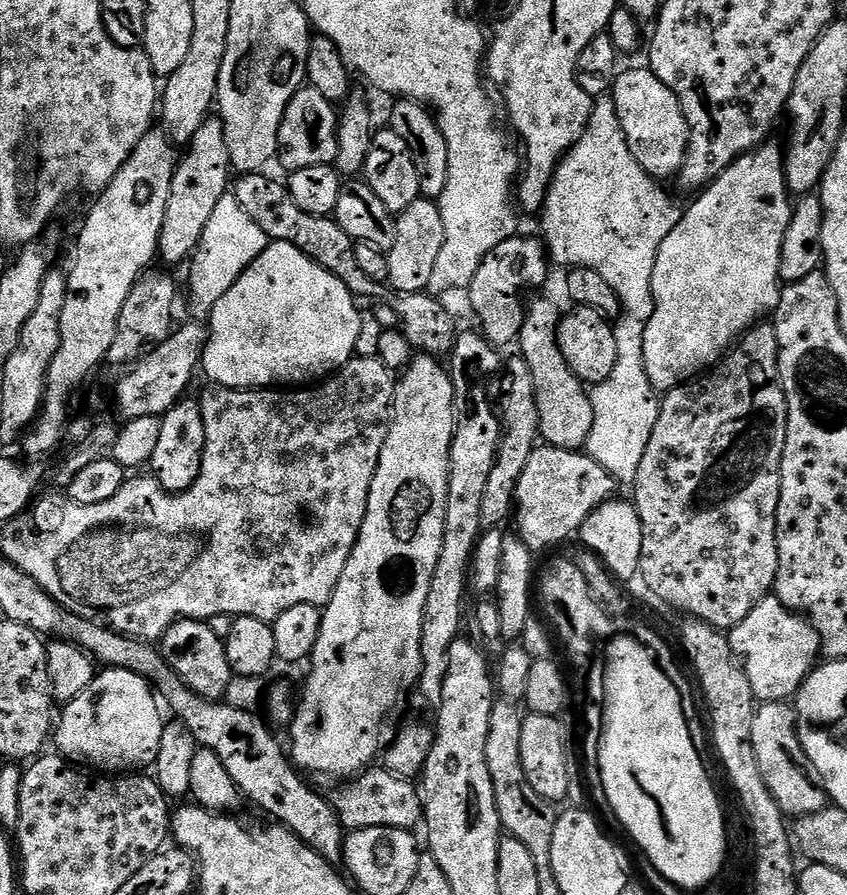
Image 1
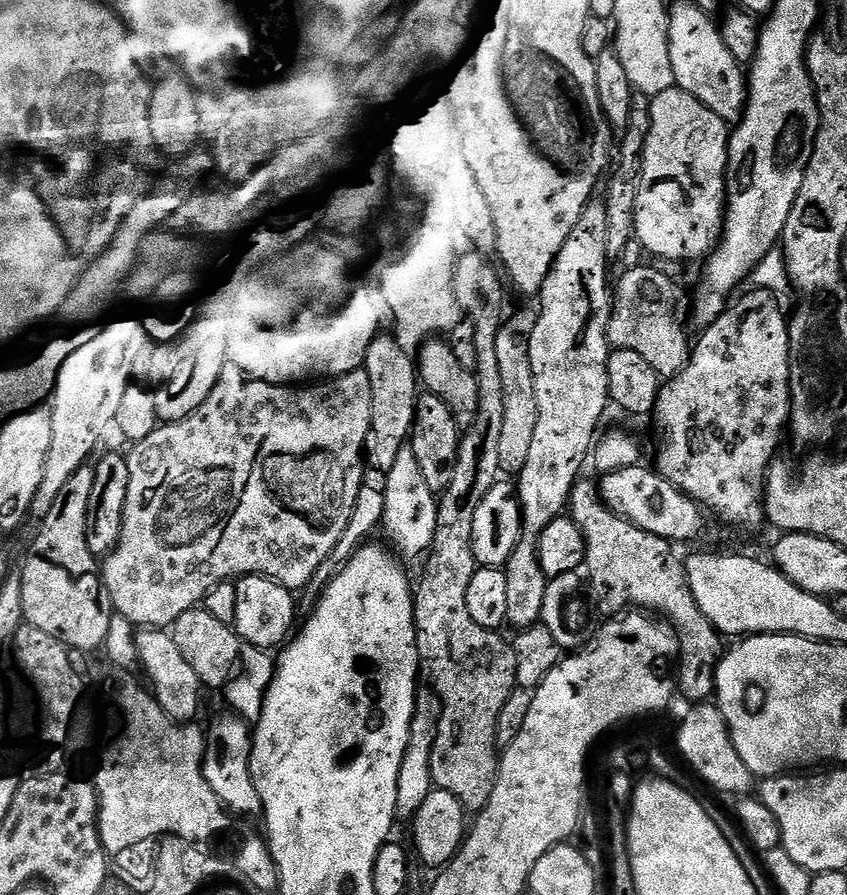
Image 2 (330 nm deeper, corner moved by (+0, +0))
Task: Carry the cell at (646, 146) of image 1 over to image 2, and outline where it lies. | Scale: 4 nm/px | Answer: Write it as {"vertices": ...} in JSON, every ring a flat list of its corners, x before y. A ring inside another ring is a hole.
{"vertices":[[673,90,651,101,652,121,642,166,642,186,636,203,635,239,660,260,700,260,711,257,719,245,726,215,729,125,706,110,698,98]]}

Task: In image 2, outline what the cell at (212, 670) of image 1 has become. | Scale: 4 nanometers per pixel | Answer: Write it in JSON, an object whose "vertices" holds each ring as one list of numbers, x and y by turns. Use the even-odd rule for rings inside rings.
{"vertices":[[236,714,220,716,206,732,206,755,204,757,204,777,214,790,214,794,229,813,252,816,261,811,258,786,252,777,252,738,253,729,249,722]]}

